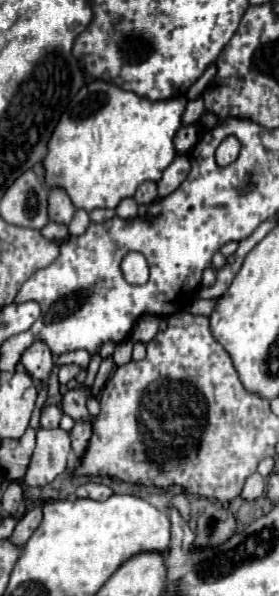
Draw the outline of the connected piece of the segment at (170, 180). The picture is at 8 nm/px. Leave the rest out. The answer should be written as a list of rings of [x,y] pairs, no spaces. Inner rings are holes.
[[[175,157],[175,161],[165,169],[161,181],[157,183],[157,201],[171,195],[187,177],[189,173],[189,159],[187,157]]]

